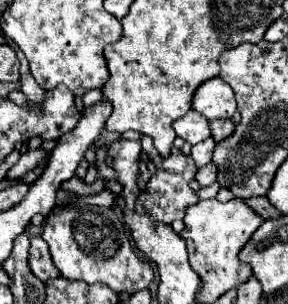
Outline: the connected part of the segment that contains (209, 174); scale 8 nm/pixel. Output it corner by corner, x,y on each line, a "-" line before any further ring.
210,161
206,167
202,167
200,171
198,171
198,183
202,185
202,187
208,187
208,185
212,185
214,181
216,181
216,175
218,175
218,167
216,167
216,163
214,161

